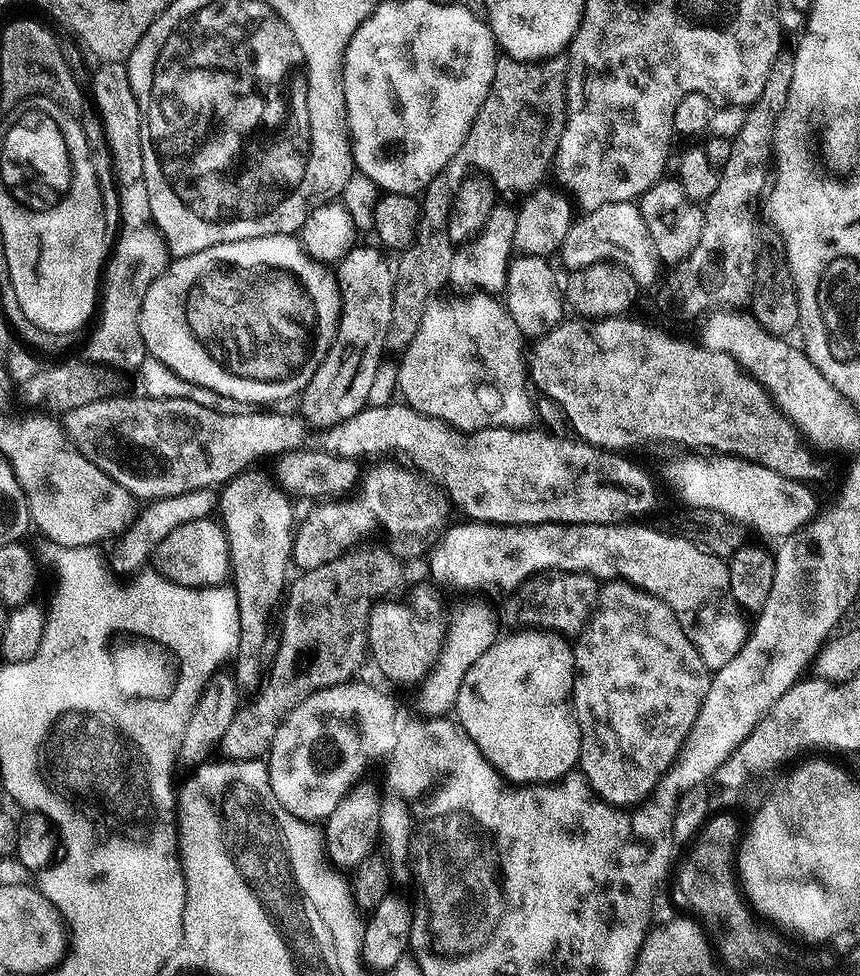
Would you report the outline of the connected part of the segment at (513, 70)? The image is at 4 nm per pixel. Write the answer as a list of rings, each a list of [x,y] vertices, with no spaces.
[[[503,54],[497,55],[494,66],[494,82],[490,82],[490,90],[486,94],[486,102],[478,110],[474,122],[470,126],[470,134],[466,134],[466,142],[458,150],[454,158],[450,158],[444,170],[436,175],[419,197],[420,220],[416,223],[416,238],[410,247],[403,249],[400,268],[395,269],[396,297],[390,310],[390,326],[386,330],[384,347],[389,353],[403,354],[410,342],[414,342],[414,334],[418,334],[418,326],[422,326],[422,314],[428,303],[441,295],[443,288],[449,287],[450,262],[454,251],[454,243],[446,233],[448,215],[451,212],[453,193],[469,175],[468,168],[476,174],[483,174],[490,181],[497,193],[535,192],[545,183],[544,180],[553,171],[556,162],[558,142],[562,138],[564,121],[568,111],[568,62],[563,55],[549,56],[546,60],[529,62],[515,60]]]

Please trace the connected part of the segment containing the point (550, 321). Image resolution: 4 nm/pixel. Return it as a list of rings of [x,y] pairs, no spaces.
[[[517,255],[515,259],[509,263],[508,277],[504,283],[502,293],[502,303],[508,309],[508,317],[518,326],[521,337],[539,338],[545,336],[550,330],[554,330],[560,325],[561,320],[566,316],[566,300],[562,295],[562,284],[556,281],[556,272],[551,268],[549,257],[547,256],[525,256]]]

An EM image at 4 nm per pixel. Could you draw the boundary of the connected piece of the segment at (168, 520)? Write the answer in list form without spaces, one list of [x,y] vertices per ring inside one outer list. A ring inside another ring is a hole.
[[[210,488],[190,490],[186,494],[153,500],[147,506],[141,507],[132,523],[124,529],[122,535],[115,541],[117,544],[116,549],[112,552],[112,560],[110,556],[110,567],[113,573],[139,573],[147,565],[144,564],[147,560],[149,563],[150,557],[162,542],[162,538],[166,538],[166,534],[170,534],[170,530],[178,530],[178,526],[182,526],[186,522],[207,520],[217,511],[217,508],[217,493]]]

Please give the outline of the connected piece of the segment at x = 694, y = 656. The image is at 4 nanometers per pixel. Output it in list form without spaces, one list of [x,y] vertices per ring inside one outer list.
[[[608,582],[603,585],[600,592],[600,605],[594,608],[590,619],[587,621],[588,633],[584,636],[584,644],[576,644],[574,655],[576,657],[576,687],[572,689],[571,706],[576,713],[576,721],[580,727],[580,762],[579,771],[583,772],[585,780],[592,787],[593,792],[617,810],[627,810],[626,808],[640,806],[645,803],[656,791],[656,784],[667,774],[668,769],[676,763],[676,756],[680,753],[680,748],[684,745],[684,740],[692,733],[698,714],[702,710],[702,704],[706,694],[710,690],[712,672],[702,662],[694,642],[686,638],[678,618],[657,596],[649,596],[648,593],[640,591],[631,585],[623,582]]]

